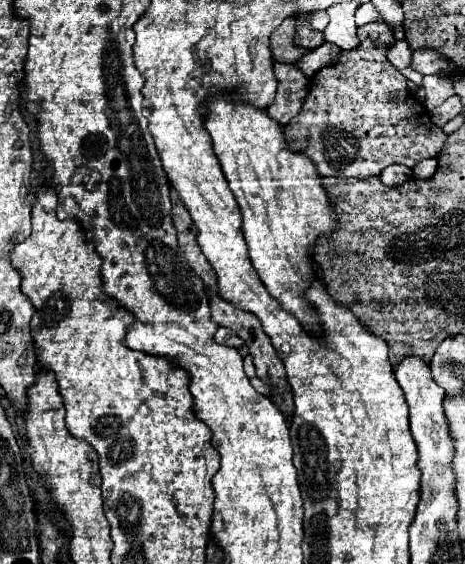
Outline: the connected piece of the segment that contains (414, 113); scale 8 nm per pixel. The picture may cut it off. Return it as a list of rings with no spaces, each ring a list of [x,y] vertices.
[[[379,19],[359,27],[357,37],[359,45],[355,49],[341,51],[337,63],[323,67],[309,79],[309,93],[301,111],[287,123],[287,129],[283,129],[291,149],[307,153],[323,177],[371,177],[379,175],[387,165],[393,163],[415,167],[415,161],[437,157],[447,135],[431,121],[429,111],[421,107],[417,97],[409,91],[407,77],[403,77],[399,69],[389,63],[387,49],[391,49],[391,43],[395,43],[393,31],[387,29],[387,23]]]

